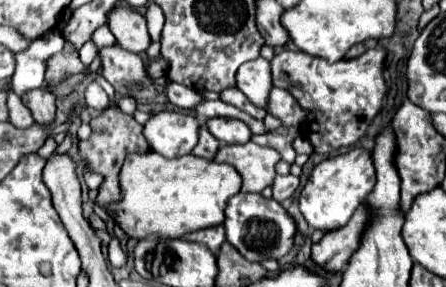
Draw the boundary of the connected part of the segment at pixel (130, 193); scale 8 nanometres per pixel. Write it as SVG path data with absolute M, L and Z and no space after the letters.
M155 151L129 155L121 169L123 201L111 205L109 213L119 227L135 239L145 239L149 235L181 237L187 231L223 223L227 201L241 191L241 181L239 171L231 165L195 155L175 159L165 159Z

